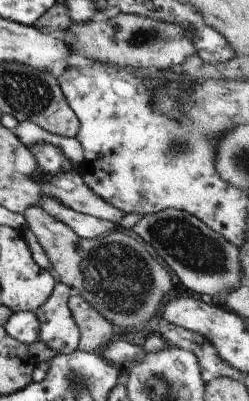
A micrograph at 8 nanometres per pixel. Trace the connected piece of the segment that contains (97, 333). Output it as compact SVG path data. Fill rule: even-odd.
M72 293L69 297L68 306L74 323L82 331L82 339L79 341L78 350L84 352L102 350L102 347L112 339L113 324L102 313L98 313L78 293Z

